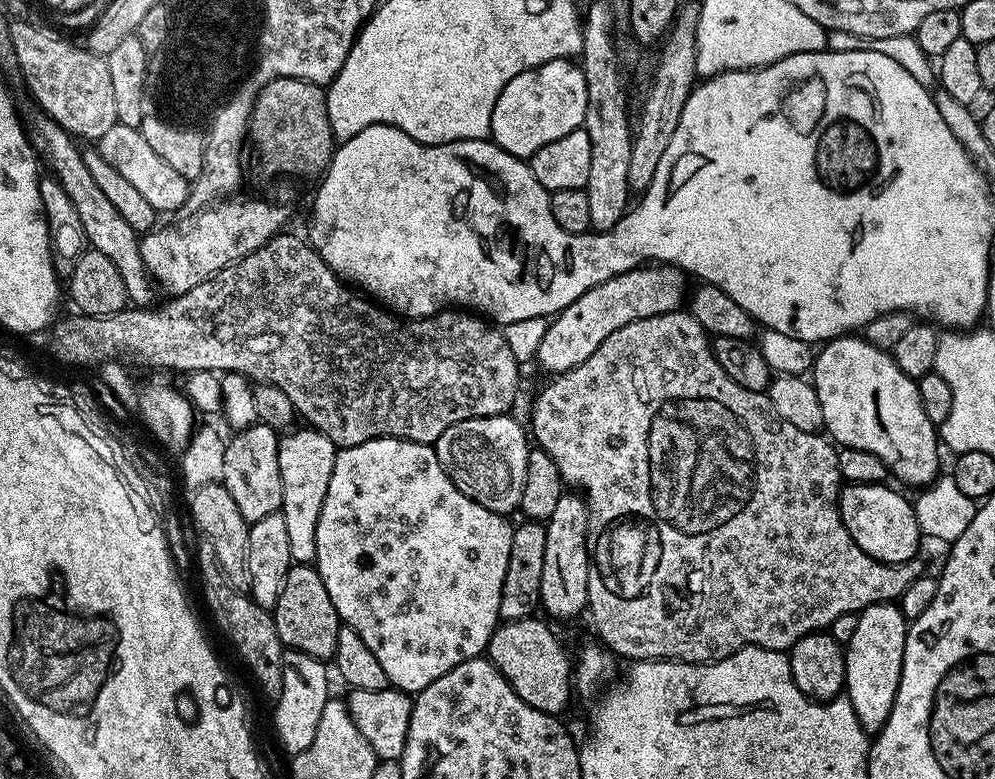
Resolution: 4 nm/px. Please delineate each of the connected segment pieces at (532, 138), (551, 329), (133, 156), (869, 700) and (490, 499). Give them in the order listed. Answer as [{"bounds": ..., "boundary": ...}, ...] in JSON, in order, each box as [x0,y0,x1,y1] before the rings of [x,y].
[{"bounds":[491,59,586,158],"boundary":[[[571,59],[546,62],[518,74],[518,78],[510,78],[506,90],[498,94],[498,102],[492,115],[491,139],[511,156],[530,158],[538,150],[542,150],[542,146],[550,146],[550,142],[558,142],[558,138],[566,138],[566,134],[583,128],[585,118],[586,78],[583,67]]]},{"bounds":[534,266,685,374],"boundary":[[[641,266],[626,274],[618,274],[582,294],[582,298],[574,298],[570,306],[551,317],[548,329],[534,349],[534,357],[540,368],[547,374],[559,374],[574,370],[574,366],[582,366],[614,330],[622,330],[630,322],[638,322],[642,318],[650,318],[658,314],[677,311],[680,304],[685,303],[685,273],[671,266]]]},{"bounds":[98,123,190,214],"boundary":[[[116,123],[110,130],[106,130],[106,134],[102,134],[98,141],[98,151],[102,158],[106,158],[106,162],[110,162],[110,166],[114,166],[114,170],[118,170],[118,174],[122,174],[122,178],[127,178],[146,197],[146,202],[150,202],[158,214],[176,212],[187,205],[190,181],[182,178],[178,170],[173,170],[163,158],[154,154],[154,149],[146,143],[146,138],[142,138],[139,128]]]},{"bounds":[844,603,906,734],"boundary":[[[899,603],[875,604],[869,608],[863,608],[858,614],[858,626],[855,627],[853,636],[844,648],[844,692],[850,706],[854,706],[854,714],[858,714],[858,722],[864,727],[864,731],[875,734],[880,727],[890,718],[890,710],[894,706],[896,691],[900,685],[900,675],[904,665],[903,651],[891,648],[892,639],[896,636],[896,628],[903,629],[906,621],[900,612]]]},{"bounds":[434,414,530,514],"boundary":[[[505,414],[458,422],[450,426],[434,445],[438,462],[442,462],[450,482],[454,482],[466,498],[478,502],[478,506],[486,506],[486,510],[501,514],[515,513],[519,509],[530,451],[525,425],[523,428],[512,418]]]}]

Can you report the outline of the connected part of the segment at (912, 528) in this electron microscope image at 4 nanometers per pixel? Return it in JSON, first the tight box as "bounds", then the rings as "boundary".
{"bounds":[840,483,922,564],"boundary":[[[845,483],[840,490],[840,517],[850,530],[850,538],[870,558],[880,560],[884,564],[897,564],[917,559],[922,541],[922,533],[918,526],[916,510],[911,499],[907,500],[900,492],[882,484],[849,484]]]}

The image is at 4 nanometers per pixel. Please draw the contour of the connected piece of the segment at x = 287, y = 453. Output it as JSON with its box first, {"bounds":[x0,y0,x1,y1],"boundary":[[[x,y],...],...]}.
{"bounds":[278,426,336,564],"boundary":[[[311,426],[293,427],[280,436],[278,466],[282,478],[282,506],[280,512],[286,522],[286,535],[290,538],[290,554],[298,564],[312,564],[316,559],[316,535],[322,504],[326,502],[326,486],[334,474],[336,443],[326,434]]]}

